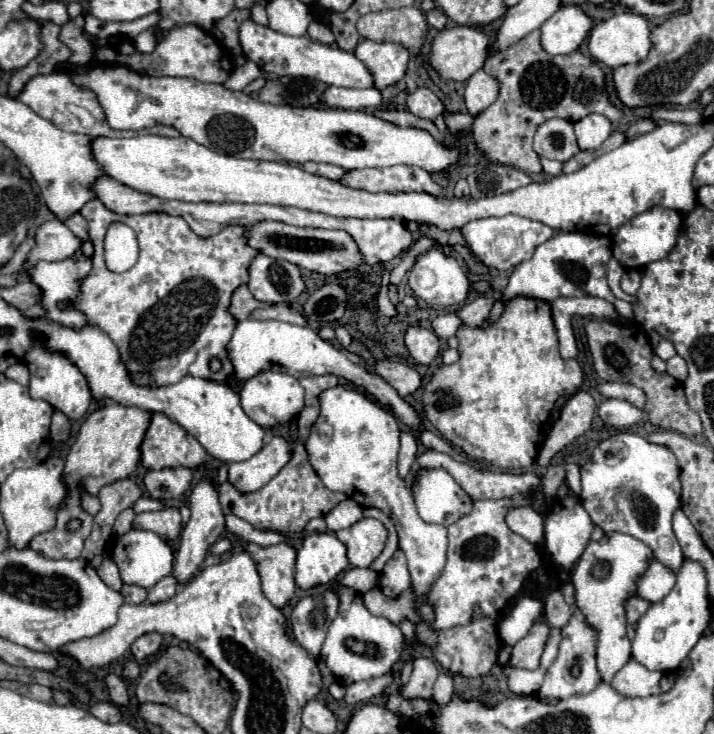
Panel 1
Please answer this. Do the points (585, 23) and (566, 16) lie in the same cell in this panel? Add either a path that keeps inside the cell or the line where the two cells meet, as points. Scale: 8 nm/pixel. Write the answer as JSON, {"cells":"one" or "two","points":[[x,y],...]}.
{"cells":"one","points":[[576,21]]}

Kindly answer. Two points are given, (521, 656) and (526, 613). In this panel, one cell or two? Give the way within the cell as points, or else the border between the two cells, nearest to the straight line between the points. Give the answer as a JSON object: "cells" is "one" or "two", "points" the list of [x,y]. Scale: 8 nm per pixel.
{"cells":"two","points":[[512,647],[528,634],[538,620],[543,619]]}

